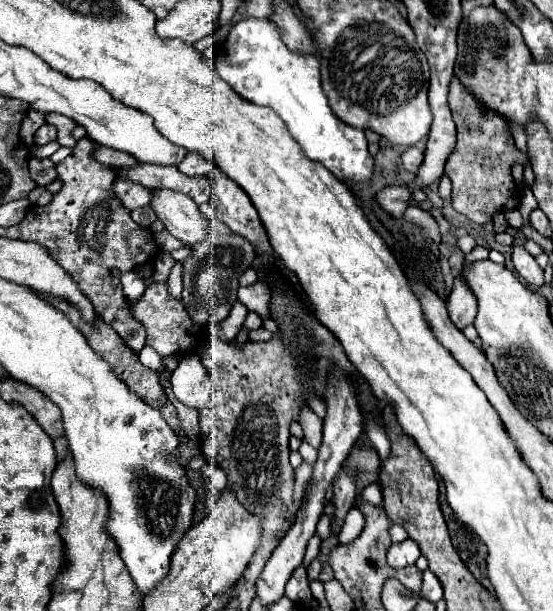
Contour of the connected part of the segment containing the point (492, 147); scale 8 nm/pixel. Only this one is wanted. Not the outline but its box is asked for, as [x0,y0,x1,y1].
[446,77,528,223]

